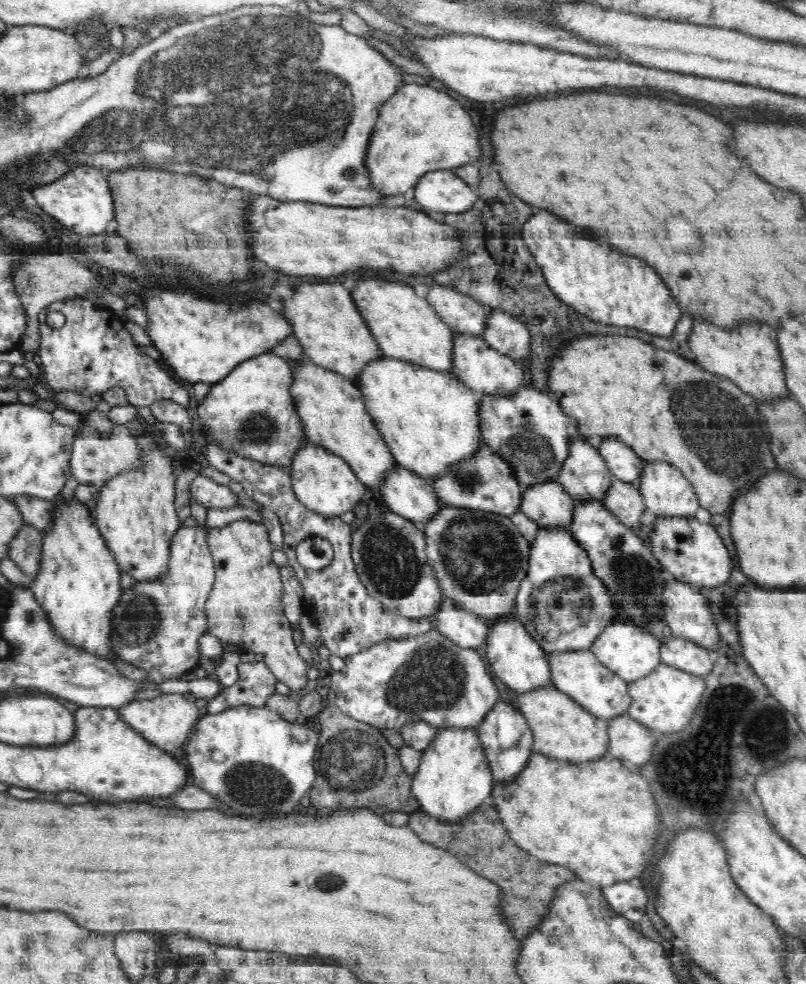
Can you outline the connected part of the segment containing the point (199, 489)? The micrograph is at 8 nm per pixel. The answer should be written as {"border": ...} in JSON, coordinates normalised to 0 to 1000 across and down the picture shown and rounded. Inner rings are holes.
{"border":[[[246,482],[241,487],[234,502],[246,512],[253,516],[288,516],[297,514],[294,508],[298,503],[290,502],[290,499],[282,494],[267,491],[258,484]]]}

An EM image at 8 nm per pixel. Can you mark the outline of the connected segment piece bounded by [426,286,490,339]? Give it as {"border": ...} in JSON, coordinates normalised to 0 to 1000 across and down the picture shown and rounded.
{"border":[[[536,291],[529,305],[563,339],[600,345],[604,319],[608,318],[603,311],[553,291]]]}

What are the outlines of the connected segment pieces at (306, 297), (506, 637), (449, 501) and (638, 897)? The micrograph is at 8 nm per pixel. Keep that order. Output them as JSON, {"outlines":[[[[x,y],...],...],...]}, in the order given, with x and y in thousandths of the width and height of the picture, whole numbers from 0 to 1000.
{"outlines":[[[[377,287],[367,292],[362,305],[354,307],[352,314],[364,341],[375,351],[377,363],[395,372],[427,381],[439,390],[458,368],[474,363],[473,356],[439,310],[437,297],[431,291]]],[[[640,620],[618,626],[608,632],[602,653],[608,679],[613,681],[615,688],[640,704],[651,704],[682,694],[684,681],[679,665],[645,632]]],[[[596,449],[592,458],[582,465],[558,473],[536,490],[538,500],[548,513],[603,518],[633,525],[645,519],[649,499],[635,474],[622,462]]],[[[774,895],[747,902],[746,907],[757,923],[782,937],[790,940],[797,933],[801,932],[804,911],[799,902],[789,902],[780,895]]]]}

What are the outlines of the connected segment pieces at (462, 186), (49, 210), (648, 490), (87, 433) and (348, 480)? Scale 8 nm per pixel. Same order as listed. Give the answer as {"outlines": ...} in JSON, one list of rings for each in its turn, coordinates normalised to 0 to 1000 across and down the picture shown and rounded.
{"outlines":[[[[560,172],[541,173],[526,177],[514,191],[514,202],[524,212],[540,213],[548,216],[576,215],[593,203],[591,192],[568,181]]],[[[94,168],[76,182],[50,188],[38,195],[53,215],[92,236],[114,240],[136,235],[141,228],[141,206],[132,175],[109,168]]],[[[821,468],[800,470],[793,486],[793,499],[798,504],[800,518],[811,525],[862,525],[868,516],[859,491],[839,474]]],[[[100,432],[96,435],[88,457],[87,474],[88,482],[97,488],[97,492],[112,491],[125,496],[135,486],[176,473],[177,463],[170,444],[160,441],[156,433],[143,432],[130,444],[109,433]]],[[[377,450],[365,462],[360,476],[361,493],[370,508],[395,523],[422,524],[449,508],[454,493],[427,465],[390,450]]]]}

